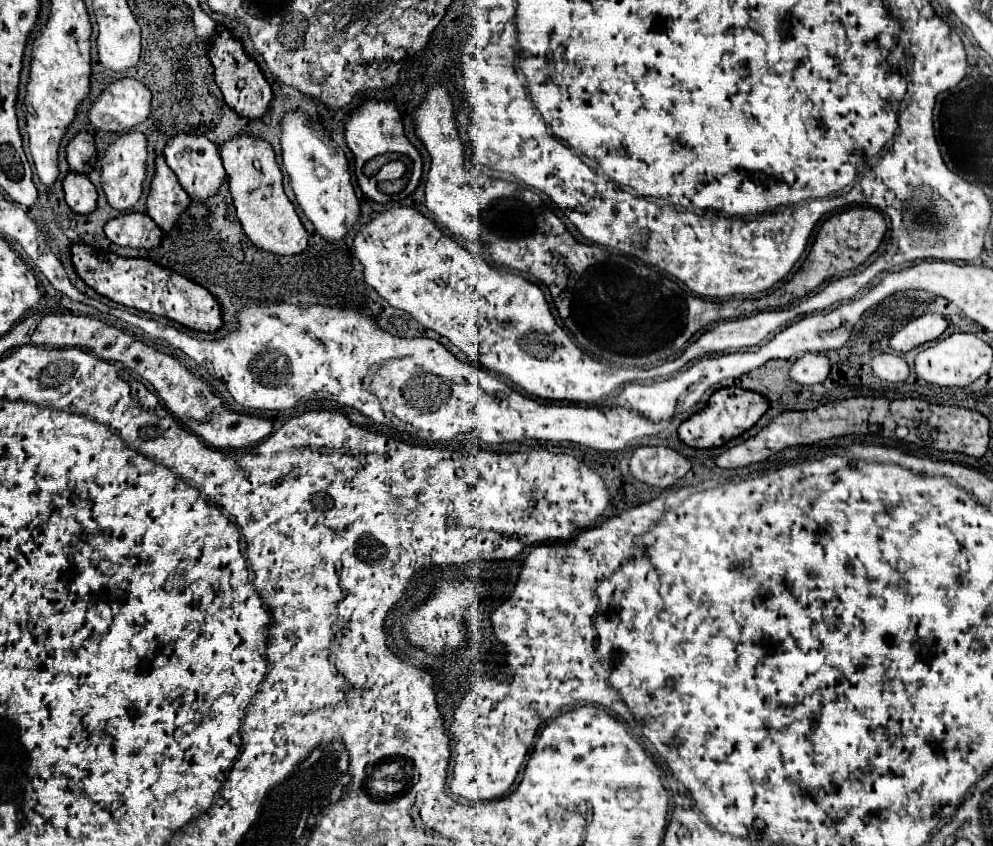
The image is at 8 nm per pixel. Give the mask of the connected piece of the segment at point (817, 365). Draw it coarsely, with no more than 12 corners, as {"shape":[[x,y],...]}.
{"shape":[[807,353],[791,367],[791,379],[817,385],[827,379],[831,361]]}

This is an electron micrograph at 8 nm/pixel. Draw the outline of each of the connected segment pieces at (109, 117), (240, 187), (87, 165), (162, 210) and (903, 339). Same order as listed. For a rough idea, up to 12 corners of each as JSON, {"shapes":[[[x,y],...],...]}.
{"shapes":[[[137,79],[107,85],[87,117],[129,131],[149,117],[151,91]],[[219,147],[237,217],[263,251],[301,253],[307,231],[273,147]],[[79,131],[67,145],[71,171],[89,173],[97,151],[93,135]],[[155,159],[147,215],[163,229],[189,205],[177,175]],[[921,315],[891,337],[891,347],[907,353],[935,341],[947,329],[941,315]]]}

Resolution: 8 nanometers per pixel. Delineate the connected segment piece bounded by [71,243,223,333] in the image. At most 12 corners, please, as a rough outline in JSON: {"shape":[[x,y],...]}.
{"shape":[[71,245],[99,295],[195,331],[221,329],[203,289],[149,259]]}

